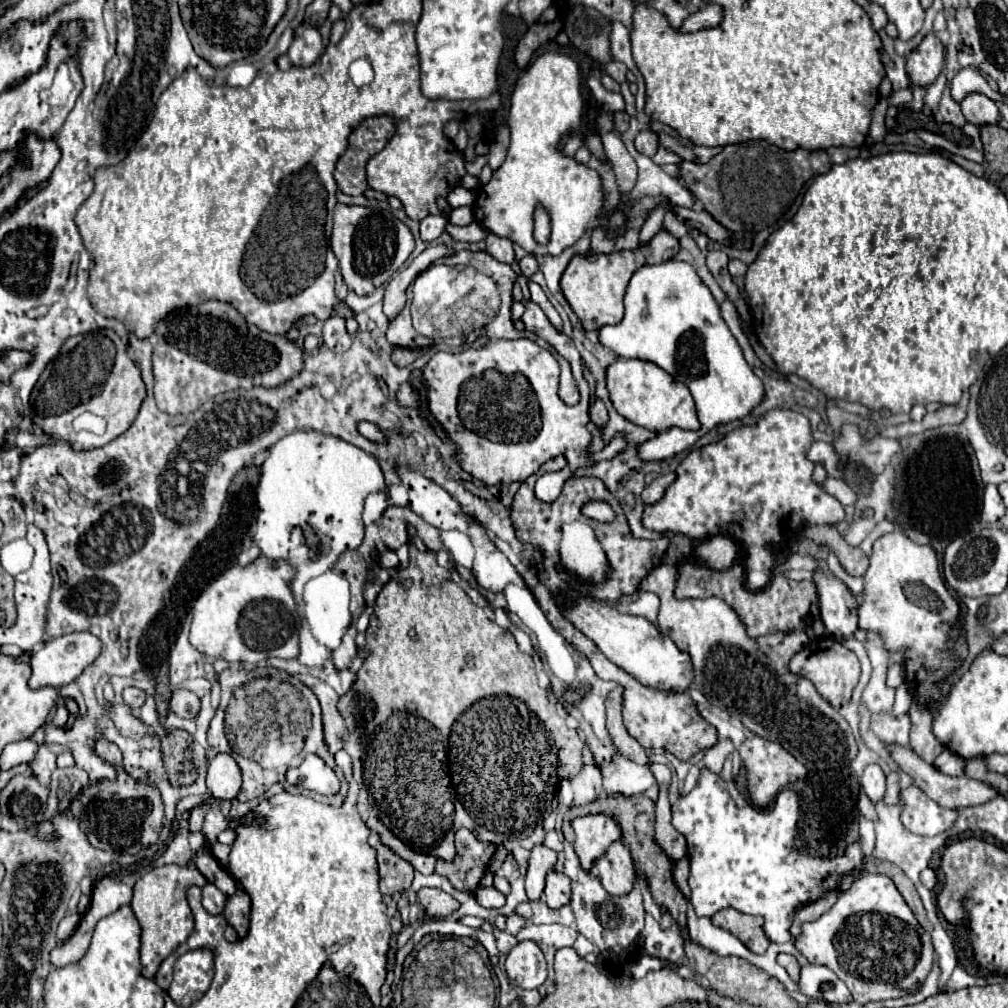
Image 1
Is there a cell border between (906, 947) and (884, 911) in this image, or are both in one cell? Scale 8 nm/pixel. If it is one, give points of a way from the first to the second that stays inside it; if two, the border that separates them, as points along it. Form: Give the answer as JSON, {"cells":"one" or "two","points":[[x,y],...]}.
{"cells":"one","points":[[888,920]]}

